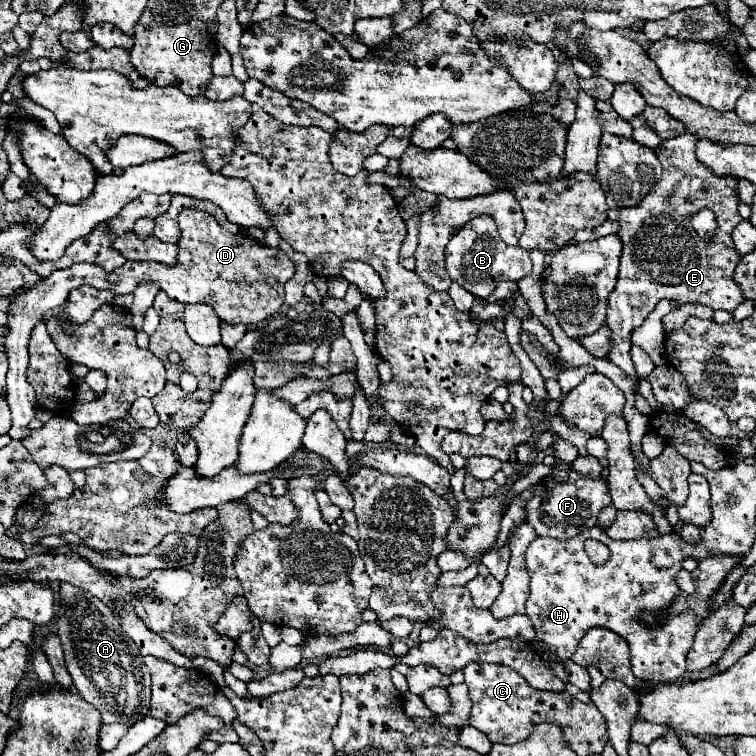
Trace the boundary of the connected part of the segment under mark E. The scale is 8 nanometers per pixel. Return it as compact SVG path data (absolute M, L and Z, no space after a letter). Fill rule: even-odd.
M694 133L678 135L676 139L662 141L656 155L662 163L662 177L656 187L644 197L644 201L630 209L610 209L608 217L620 223L618 237L622 239L622 259L616 289L608 299L606 325L612 329L612 349L606 355L616 367L620 367L634 385L634 407L650 417L654 409L638 393L640 379L634 373L630 361L630 335L644 323L648 313L654 311L660 299L674 299L678 303L702 303L710 309L734 311L744 303L744 293L734 281L734 269L740 261L740 253L734 247L732 232L742 220L738 213L738 181L732 175L716 175L696 157L696 145L700 137ZM700 207L710 207L716 213L718 229L712 243L704 243L692 229L688 215Z

